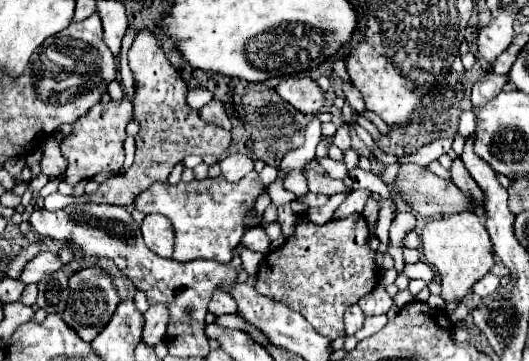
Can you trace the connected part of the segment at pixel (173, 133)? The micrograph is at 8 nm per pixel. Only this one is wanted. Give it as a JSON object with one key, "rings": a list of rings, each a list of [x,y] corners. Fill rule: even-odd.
{"rings":[[[140,31],[128,51],[130,71],[134,75],[134,119],[140,123],[136,139],[136,159],[134,165],[124,173],[110,177],[96,193],[88,195],[90,203],[112,203],[112,205],[130,205],[142,191],[146,191],[156,181],[166,181],[176,163],[186,155],[216,155],[224,157],[230,147],[230,131],[206,123],[200,119],[196,109],[190,109],[186,103],[188,85],[182,75],[170,65],[162,53],[156,37],[150,31]]]}

